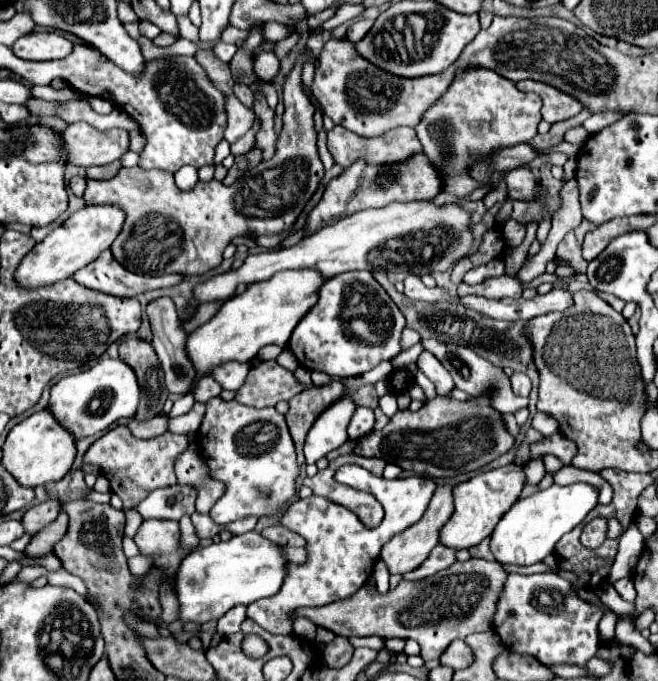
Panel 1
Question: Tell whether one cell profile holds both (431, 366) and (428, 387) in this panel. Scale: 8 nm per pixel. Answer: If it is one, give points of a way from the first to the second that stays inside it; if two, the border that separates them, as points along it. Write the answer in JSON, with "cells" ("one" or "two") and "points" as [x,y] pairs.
{"cells":"two","points":[[418,367],[436,385],[438,396]]}

